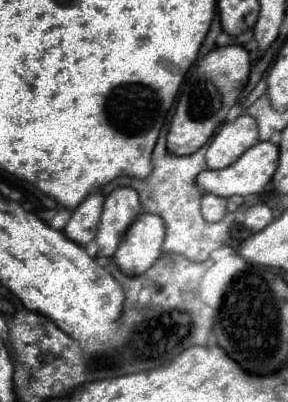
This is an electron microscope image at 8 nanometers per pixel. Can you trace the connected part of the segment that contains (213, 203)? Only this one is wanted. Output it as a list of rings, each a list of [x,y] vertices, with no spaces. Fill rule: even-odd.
[[[214,194],[202,196],[202,216],[206,222],[218,222],[226,214],[226,200]]]

